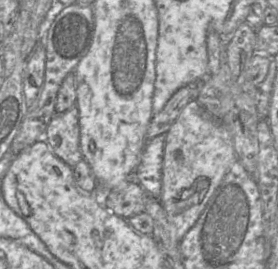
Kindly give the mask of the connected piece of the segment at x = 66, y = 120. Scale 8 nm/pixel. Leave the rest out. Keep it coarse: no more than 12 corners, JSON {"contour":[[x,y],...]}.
{"contour":[[77,107],[56,113],[44,135],[71,168],[84,159]]}

